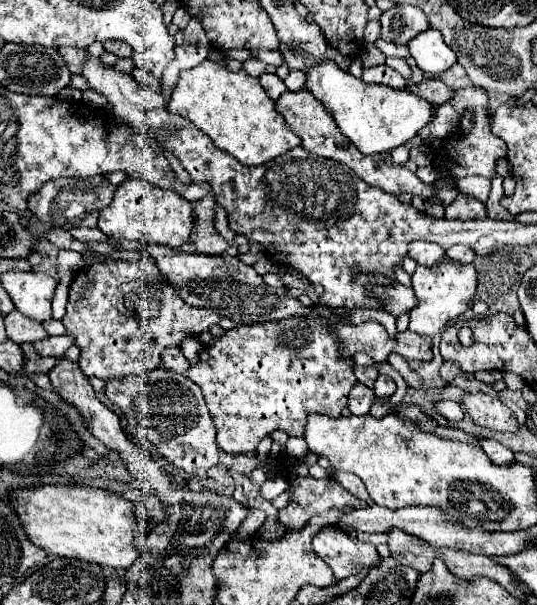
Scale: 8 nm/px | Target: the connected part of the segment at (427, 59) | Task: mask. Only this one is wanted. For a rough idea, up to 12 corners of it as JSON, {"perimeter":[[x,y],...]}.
{"perimeter":[[427,29],[407,43],[423,73],[439,75],[457,61],[441,33]]}

